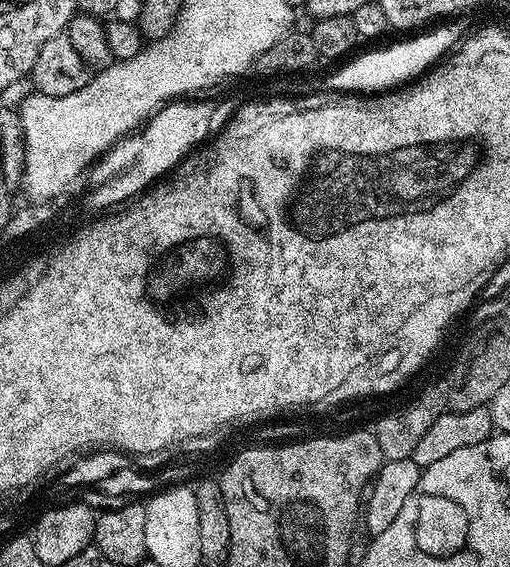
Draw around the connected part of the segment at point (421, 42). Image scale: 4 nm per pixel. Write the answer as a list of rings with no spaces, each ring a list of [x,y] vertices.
[[[461,17],[437,24],[421,32],[422,35],[418,33],[380,49],[359,52],[327,77],[325,90],[330,93],[338,91],[336,93],[340,95],[373,95],[399,88],[428,71],[446,55],[446,51],[451,52],[465,38],[467,30],[467,21]]]

